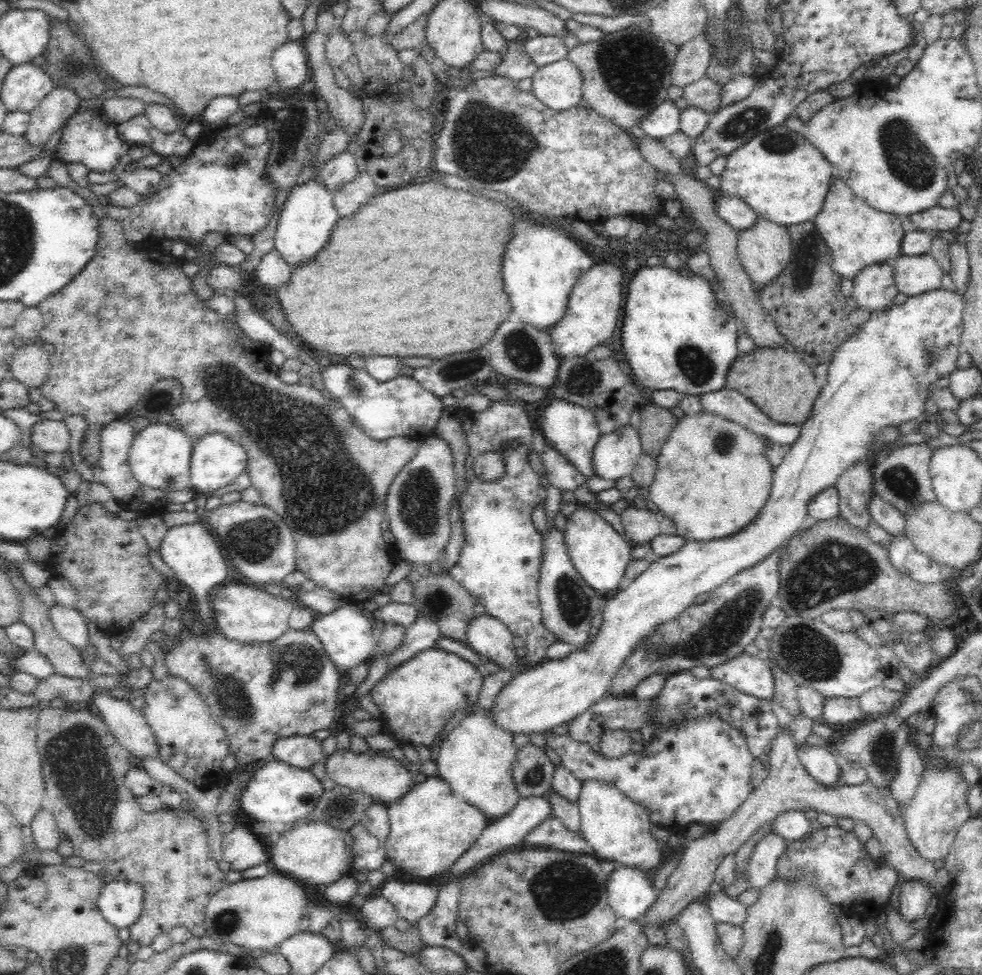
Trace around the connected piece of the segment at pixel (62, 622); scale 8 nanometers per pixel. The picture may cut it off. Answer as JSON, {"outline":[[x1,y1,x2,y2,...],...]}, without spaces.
{"outline":[[56,604,49,610,49,617,62,640,75,646,77,650,90,646,87,621,77,609]]}

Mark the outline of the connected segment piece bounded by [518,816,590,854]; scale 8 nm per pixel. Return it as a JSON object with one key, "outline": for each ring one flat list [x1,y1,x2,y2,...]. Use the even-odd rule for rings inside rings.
{"outline":[[554,816,534,826,518,844,519,848,528,846,580,854,590,851,590,845,587,844,582,834,568,830,562,821]]}

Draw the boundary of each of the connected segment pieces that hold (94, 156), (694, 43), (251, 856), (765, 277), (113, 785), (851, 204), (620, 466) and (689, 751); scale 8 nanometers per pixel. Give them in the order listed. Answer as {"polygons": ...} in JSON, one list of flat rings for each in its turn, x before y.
{"polygons":[[[102,108,76,114,62,131,57,144,56,158,64,163,80,163,88,168,88,172,113,172,120,157,132,146,118,137,116,126,117,123,113,123,103,114]],[[704,32,693,40,679,47,671,70,674,86,688,86,706,74,711,55,711,44,707,42]],[[236,826,224,834,222,846,223,858,230,863,231,870,246,870,268,860,257,834,246,826]],[[758,217,751,229,739,231,737,258,756,289,769,285,790,261,790,235,787,227]],[[46,708,41,710,37,723,38,735,36,748,41,755,40,767,42,779,44,779,46,795,49,797,50,802,54,804,49,810,57,821,60,834,69,836,68,841,72,843,73,848,72,856,80,857,84,862,102,863,104,869,100,870,100,872,104,874,103,878,106,881,128,881,142,885,142,892,144,893,142,902,144,902,147,912,136,918,136,922,129,926,129,941,137,942,140,947,149,946,156,939,156,936,162,934,162,932,169,933,175,926,186,927,194,937,201,937,208,934,208,930,204,926,206,905,214,894,228,883,228,880,226,879,226,874,218,866,218,863,210,858,205,822,194,818,189,811,181,807,176,807,175,809,164,807,154,812,144,811,136,801,137,796,125,785,125,774,132,768,132,764,130,764,130,756,132,754,118,743,118,740,111,734,108,725,97,714,81,709]],[[835,172,822,208,813,218,814,226,833,255,832,270,843,278,854,278,866,266,886,263,888,258,901,252,900,242,907,229,902,216,882,212,866,204]],[[631,425,601,434,591,455,594,475,618,482,626,476,631,476,642,455,639,432]],[[709,714,697,721,684,721,672,730,656,730,654,740,649,748,637,747,633,752,617,759,606,758,590,749,591,743,578,742,569,733,558,735,542,733,546,740,545,746,553,748,560,757,560,762,578,780,592,778,610,783,625,794,630,800,641,804,646,809,650,822,667,828,670,831,684,831,692,823,713,825,722,822,724,818,732,816,738,805,743,803,750,792,750,775,754,757,746,745,743,733,735,730,718,715]]]}

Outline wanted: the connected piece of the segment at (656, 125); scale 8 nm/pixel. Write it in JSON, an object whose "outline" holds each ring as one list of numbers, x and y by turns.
{"outline":[[668,99,656,106,638,125,645,136,661,140,669,134,680,131,680,112]]}

